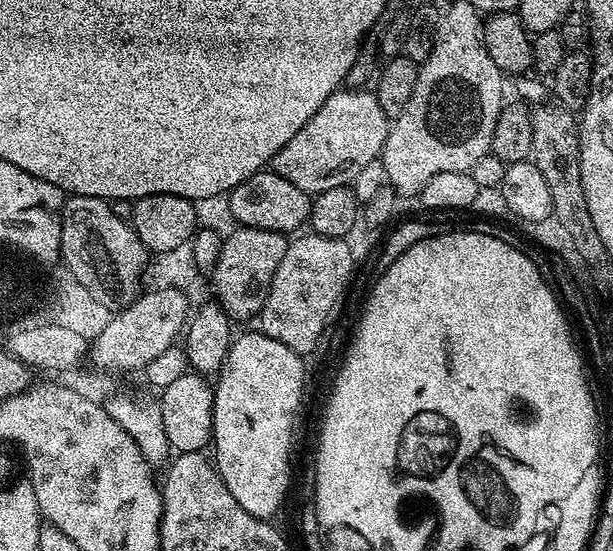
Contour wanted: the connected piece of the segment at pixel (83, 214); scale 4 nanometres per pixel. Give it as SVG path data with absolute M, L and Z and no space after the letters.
M73 195L65 198L62 207L62 251L61 260L66 260L65 268L68 273L76 273L81 278L82 284L90 289L94 296L101 298L106 305L121 305L133 296L138 271L146 267L148 251L144 243L136 235L130 221L121 221L112 213L110 202L100 197L76 197Z

